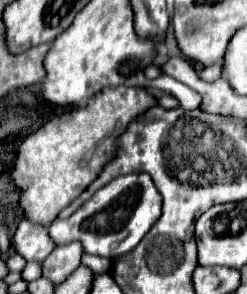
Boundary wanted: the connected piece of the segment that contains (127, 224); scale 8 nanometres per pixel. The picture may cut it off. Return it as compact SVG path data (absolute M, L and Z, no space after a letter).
M146 172L140 174L126 174L114 178L110 184L100 188L88 202L84 202L82 208L78 208L70 218L60 220L56 218L48 234L54 244L68 244L72 240L78 240L84 248L84 252L104 258L122 256L138 246L138 242L144 238L144 234L150 230L150 226L160 218L162 198L156 190L152 178Z

